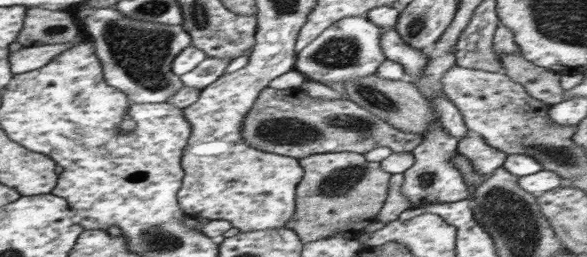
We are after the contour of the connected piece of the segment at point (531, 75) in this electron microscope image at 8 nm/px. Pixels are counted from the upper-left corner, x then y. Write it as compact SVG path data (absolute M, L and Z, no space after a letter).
M519 53L501 55L501 63L505 67L505 74L512 81L523 85L534 99L544 101L549 106L563 100L564 89L560 85L560 73L534 65Z

